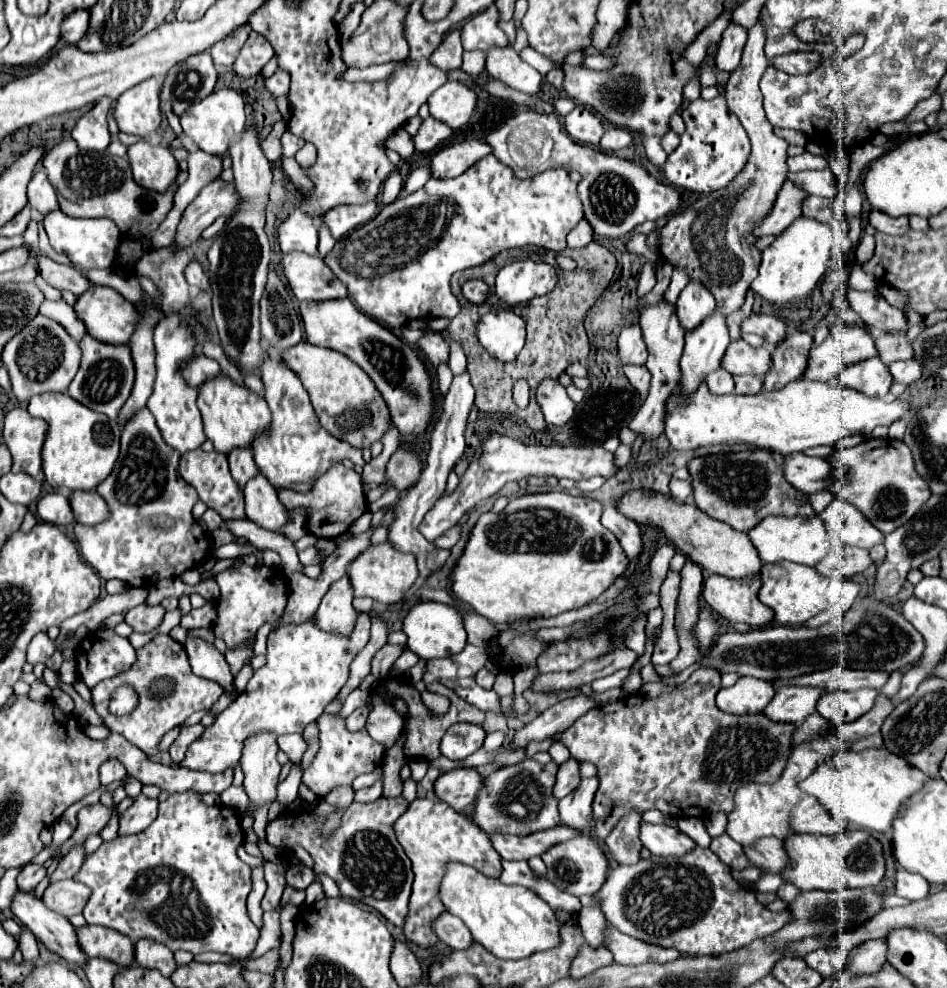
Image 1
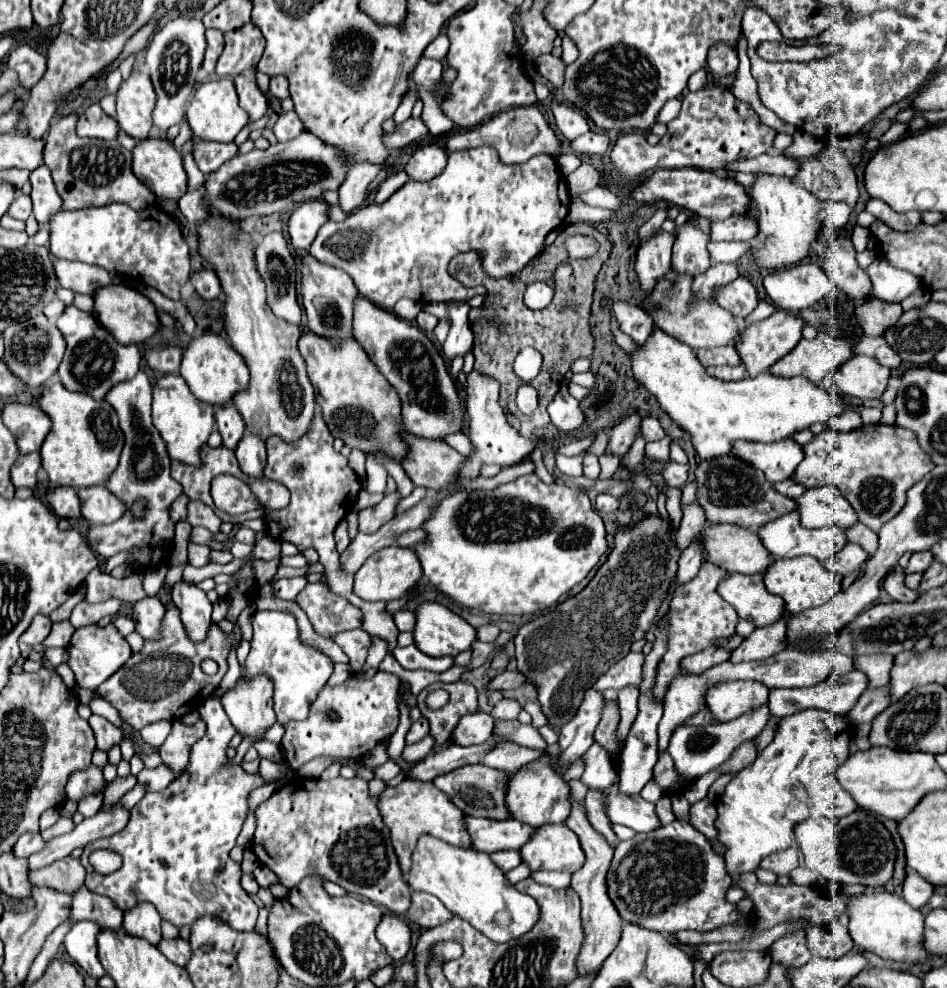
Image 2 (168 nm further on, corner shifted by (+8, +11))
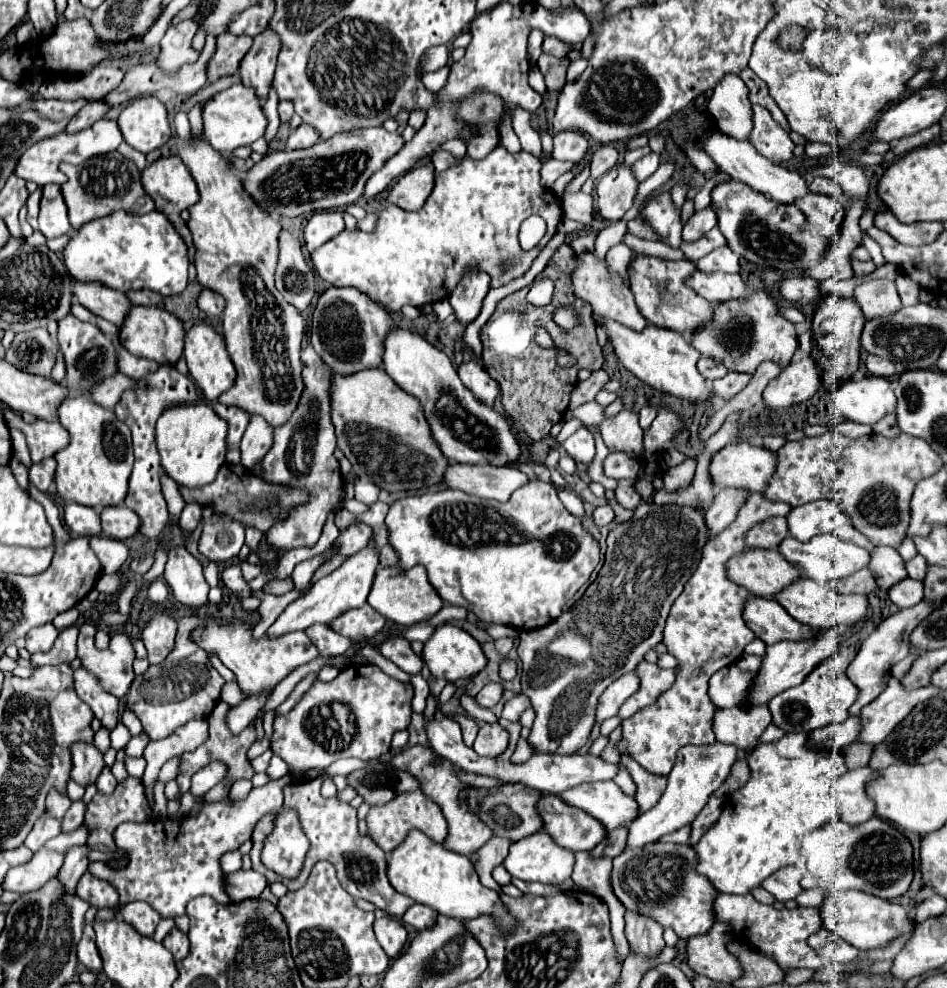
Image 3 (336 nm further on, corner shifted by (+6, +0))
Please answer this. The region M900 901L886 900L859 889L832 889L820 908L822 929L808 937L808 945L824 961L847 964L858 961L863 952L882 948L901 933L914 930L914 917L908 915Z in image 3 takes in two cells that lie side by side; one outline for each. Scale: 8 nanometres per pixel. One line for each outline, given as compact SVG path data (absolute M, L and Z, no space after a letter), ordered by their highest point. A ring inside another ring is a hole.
M832 889L819 908L823 926L863 953L885 947L901 933L914 930L912 913L908 915L899 903L900 901L882 899L859 889Z
M822 926L822 929L816 931L808 937L808 945L814 949L815 953L819 953L819 957L824 961L831 960L836 963L847 964L858 961L862 953L855 949L853 945L843 941L842 937L835 936L830 929Z

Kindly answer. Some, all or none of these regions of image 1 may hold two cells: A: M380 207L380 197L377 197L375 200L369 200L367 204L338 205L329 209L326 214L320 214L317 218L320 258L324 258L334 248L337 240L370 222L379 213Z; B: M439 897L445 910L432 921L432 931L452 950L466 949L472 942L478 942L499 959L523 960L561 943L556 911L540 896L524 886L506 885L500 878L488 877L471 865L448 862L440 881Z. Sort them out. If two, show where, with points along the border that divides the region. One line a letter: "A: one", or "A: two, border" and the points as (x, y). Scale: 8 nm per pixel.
A: two, border (324, 214), (322, 217), (324, 223), (337, 239)
B: two, border (445, 910), (457, 916), (464, 923), (473, 941)

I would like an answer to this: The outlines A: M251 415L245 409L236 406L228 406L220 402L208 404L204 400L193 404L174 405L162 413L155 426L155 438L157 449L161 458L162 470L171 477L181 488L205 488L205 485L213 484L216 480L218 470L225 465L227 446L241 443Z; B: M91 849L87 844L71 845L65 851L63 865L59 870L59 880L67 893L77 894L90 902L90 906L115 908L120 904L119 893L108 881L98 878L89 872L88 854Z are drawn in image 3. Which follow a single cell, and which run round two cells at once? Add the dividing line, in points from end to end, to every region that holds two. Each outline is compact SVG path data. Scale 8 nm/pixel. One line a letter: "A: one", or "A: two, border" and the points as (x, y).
A: two, border (212, 404), (213, 410), (227, 423), (226, 442), (228, 444)
B: two, border (88, 870), (77, 881), (75, 893)

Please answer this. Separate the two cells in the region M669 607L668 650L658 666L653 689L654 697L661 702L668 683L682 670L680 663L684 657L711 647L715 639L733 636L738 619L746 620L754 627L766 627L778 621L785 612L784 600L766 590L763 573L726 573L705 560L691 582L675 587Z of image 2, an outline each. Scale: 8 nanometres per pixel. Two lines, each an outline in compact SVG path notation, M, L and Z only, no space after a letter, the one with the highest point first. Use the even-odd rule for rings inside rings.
M704 560L700 571L691 582L675 587L672 601L669 603L668 650L658 666L653 689L654 697L660 699L661 702L668 683L678 674L678 671L682 670L680 663L684 657L711 647L715 639L731 637L735 634L738 614L732 605L719 596L717 591L720 580L723 580L725 576L727 576L725 570Z
M727 573L723 580L720 580L717 591L719 596L728 604L734 607L739 619L746 620L754 625L754 627L766 627L774 622L785 612L785 602L775 594L769 594L764 585L763 573L757 574L740 574Z

